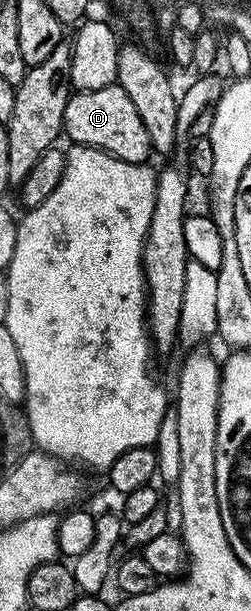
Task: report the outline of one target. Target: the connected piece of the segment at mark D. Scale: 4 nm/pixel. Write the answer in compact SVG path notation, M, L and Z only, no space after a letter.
M115 83L108 87L100 87L96 91L74 91L68 99L68 107L64 107L65 136L75 145L87 145L93 149L103 149L113 157L124 159L128 163L141 165L152 157L148 131L144 131L144 123L140 123L140 115L136 107L132 107L132 99L124 95L124 91Z

